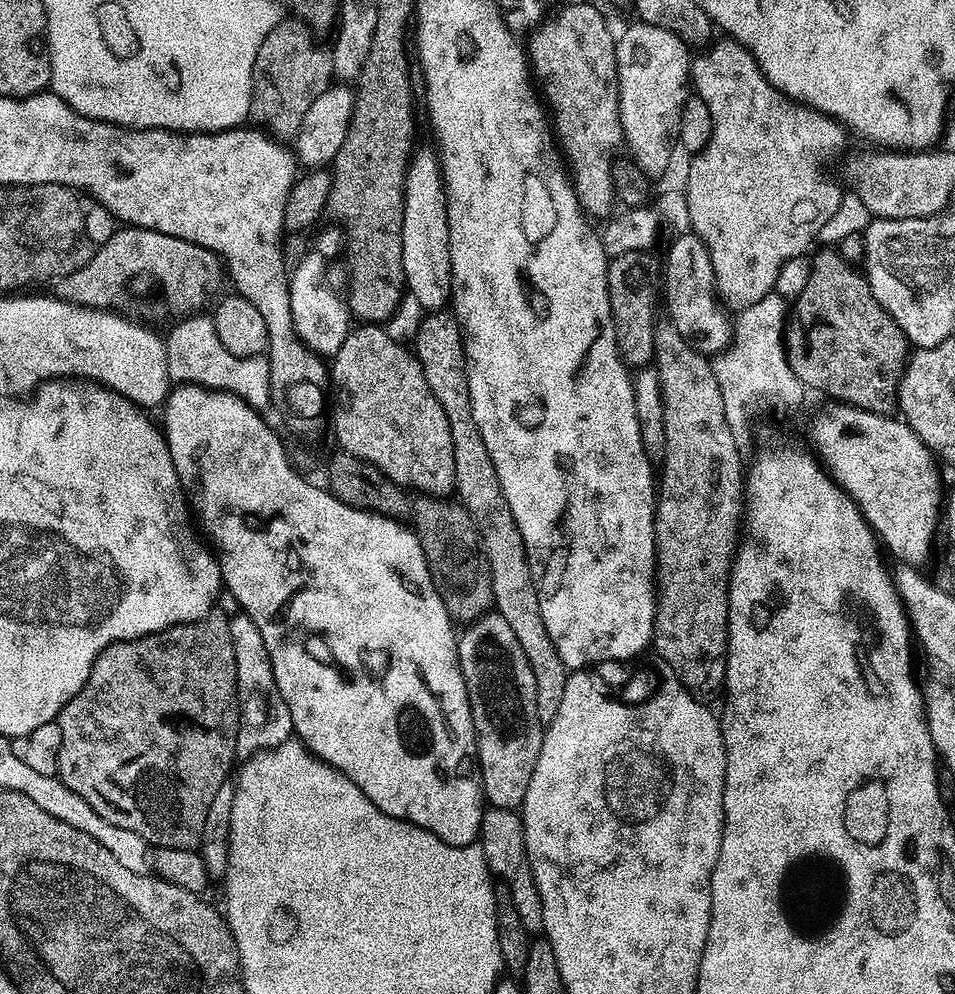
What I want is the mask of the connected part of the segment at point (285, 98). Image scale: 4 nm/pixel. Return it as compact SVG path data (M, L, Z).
M299 18L291 19L281 19L274 30L266 34L252 67L251 123L277 138L295 133L306 110L314 106L314 98L325 92L333 79L329 53L316 44L313 29Z

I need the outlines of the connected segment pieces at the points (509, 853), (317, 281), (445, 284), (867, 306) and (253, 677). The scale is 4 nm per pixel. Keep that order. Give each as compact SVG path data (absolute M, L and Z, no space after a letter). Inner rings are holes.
M485 807L480 817L478 843L486 854L488 871L510 890L510 898L514 902L514 910L518 910L518 918L522 918L522 926L529 934L543 933L542 900L528 865L521 813L510 808Z
M308 252L293 267L288 282L290 310L294 318L296 334L305 346L321 358L336 356L354 327L350 304L328 285L328 264L320 252Z
M431 147L413 155L408 165L408 175L404 177L404 217L400 235L400 266L402 280L407 291L421 304L424 310L440 310L449 303L452 295L452 267L450 266L450 246L448 245L448 210L443 193L444 182L439 155Z
M822 250L812 264L812 277L804 284L786 321L784 346L788 365L805 389L825 392L833 401L852 404L867 412L888 414L897 407L900 379L910 355L904 331L874 298L867 275L848 268L832 250Z
M240 612L229 619L229 626L234 647L236 697L240 706L236 754L239 759L245 760L258 751L276 748L291 739L293 718L274 682L273 667L257 624Z

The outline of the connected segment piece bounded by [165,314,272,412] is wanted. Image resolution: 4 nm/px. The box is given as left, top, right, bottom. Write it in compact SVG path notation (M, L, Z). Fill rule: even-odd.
M196 314L184 319L166 338L169 377L179 383L197 384L212 391L229 392L244 399L259 412L271 405L269 362L264 356L232 355L218 341L217 331L209 315Z

